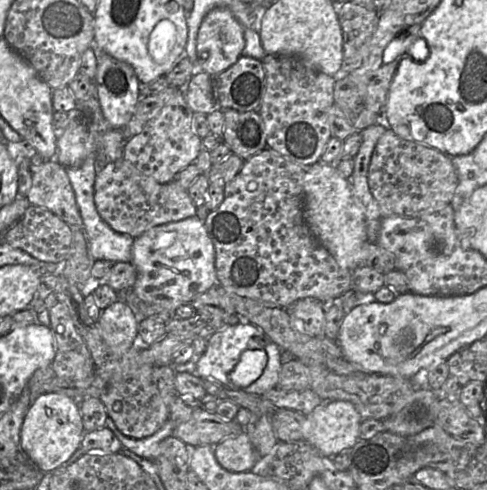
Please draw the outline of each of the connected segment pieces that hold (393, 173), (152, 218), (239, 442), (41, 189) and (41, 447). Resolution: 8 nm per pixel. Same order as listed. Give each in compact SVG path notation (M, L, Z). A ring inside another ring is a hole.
M387 128L377 141L368 169L369 189L382 217L417 217L451 204L458 177L450 156L427 145L400 138Z
M124 158L109 162L98 171L94 184L94 201L99 215L114 231L129 234L134 239L155 226L195 217L197 208L187 190L172 181L169 183L157 182L144 175Z
M245 430L222 440L214 446L214 453L218 463L230 472L251 471L258 461L258 454Z
M55 159L32 168L32 183L26 198L32 205L46 208L69 226L82 226L82 218L66 168Z
M58 392L43 393L27 410L20 433L20 448L40 471L52 473L81 446L85 433L80 402Z

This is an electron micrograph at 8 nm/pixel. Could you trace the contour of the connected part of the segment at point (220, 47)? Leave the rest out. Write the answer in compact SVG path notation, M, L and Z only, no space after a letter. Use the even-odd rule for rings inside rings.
M216 7L204 17L197 35L196 68L217 75L237 62L245 47L244 28L235 19L232 12L225 7Z

